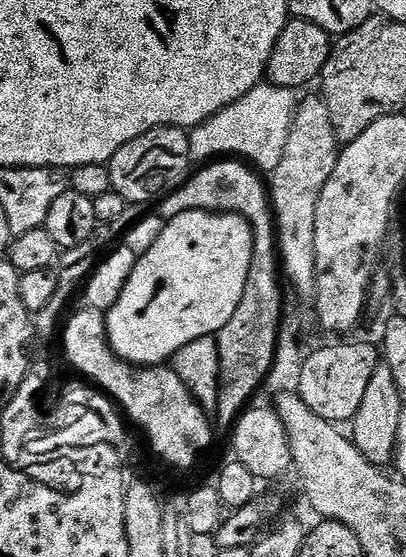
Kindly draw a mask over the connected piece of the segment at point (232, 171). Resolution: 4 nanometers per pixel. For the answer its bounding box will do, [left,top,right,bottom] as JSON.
[178,158,275,235]

